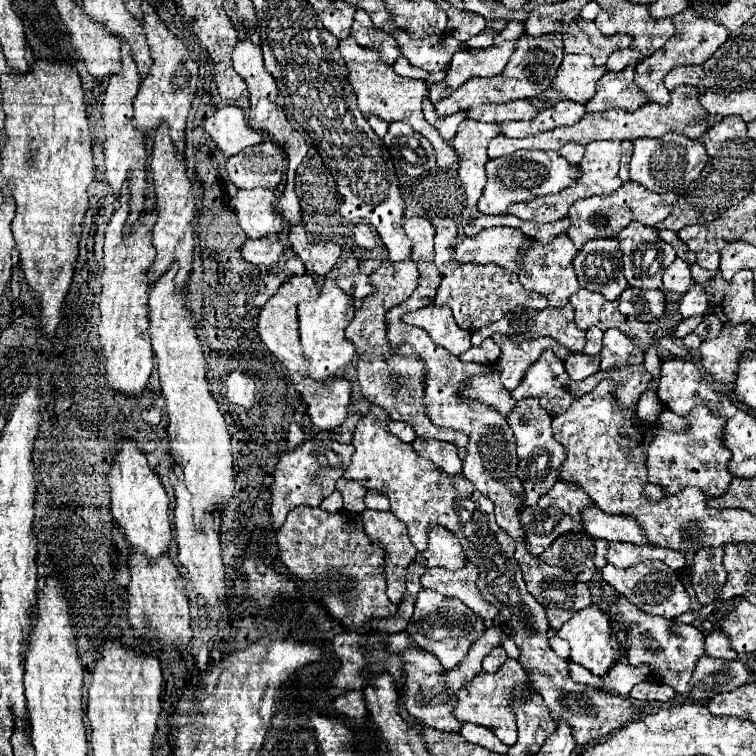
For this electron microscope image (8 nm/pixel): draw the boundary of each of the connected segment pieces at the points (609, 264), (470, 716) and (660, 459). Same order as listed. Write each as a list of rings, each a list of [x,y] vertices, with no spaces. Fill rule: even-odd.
[[[615,238],[589,240],[573,260],[581,288],[601,292],[607,300],[617,300],[627,288],[621,272],[621,250]]]
[[[507,660],[495,674],[487,674],[487,672],[479,672],[477,676],[473,676],[473,680],[463,684],[465,690],[457,692],[459,704],[455,708],[455,718],[463,720],[463,722],[473,722],[479,726],[485,726],[489,730],[493,730],[497,734],[497,738],[501,742],[505,742],[507,746],[513,746],[517,742],[517,726],[515,726],[515,714],[513,714],[513,692],[517,688],[529,688],[531,692],[535,690],[531,680],[527,678],[527,672],[521,668],[521,664],[517,660]]]
[[[697,406],[689,416],[687,432],[669,432],[665,428],[657,428],[657,436],[649,446],[649,482],[665,488],[667,494],[677,494],[687,486],[699,488],[705,496],[721,496],[727,492],[729,482],[733,480],[727,464],[731,460],[731,452],[723,448],[721,432],[725,420],[711,414],[705,406]]]

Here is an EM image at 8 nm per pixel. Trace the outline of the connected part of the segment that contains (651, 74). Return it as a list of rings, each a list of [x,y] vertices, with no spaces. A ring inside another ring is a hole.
[[[683,10],[679,14],[673,16],[675,20],[675,28],[677,32],[667,40],[667,44],[663,48],[659,48],[655,54],[651,54],[649,58],[645,58],[637,72],[635,72],[635,84],[647,94],[647,98],[651,102],[659,102],[659,104],[667,104],[669,102],[669,90],[663,84],[663,78],[669,70],[673,70],[675,66],[702,65],[707,58],[713,56],[713,52],[727,40],[729,30],[721,28],[721,24],[699,16],[693,10]]]

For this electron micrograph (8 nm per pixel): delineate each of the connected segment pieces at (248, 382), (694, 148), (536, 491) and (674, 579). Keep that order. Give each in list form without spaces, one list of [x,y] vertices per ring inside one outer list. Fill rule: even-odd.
[[[243,370],[231,372],[225,381],[226,397],[246,410],[251,410],[255,404],[256,385]]]
[[[677,132],[663,134],[661,138],[637,138],[633,142],[633,146],[635,146],[635,150],[633,150],[631,164],[629,164],[631,180],[639,182],[641,186],[645,186],[647,190],[651,190],[655,194],[685,192],[685,188],[701,174],[701,170],[705,168],[705,164],[709,160],[701,140],[693,140],[693,138],[687,138]]]
[[[525,398],[517,402],[513,412],[509,412],[507,424],[513,428],[517,438],[517,456],[519,456],[517,476],[525,486],[525,506],[533,506],[559,480],[559,466],[565,460],[565,448],[561,448],[561,444],[557,444],[557,440],[553,438],[551,416],[541,408],[539,400]]]
[[[645,560],[633,568],[615,568],[613,564],[607,564],[601,570],[601,576],[607,584],[611,584],[621,596],[625,596],[631,604],[635,604],[639,610],[653,614],[653,616],[663,616],[663,618],[677,618],[683,612],[689,610],[691,598],[685,592],[685,586],[675,570],[671,570],[667,564],[659,560]]]

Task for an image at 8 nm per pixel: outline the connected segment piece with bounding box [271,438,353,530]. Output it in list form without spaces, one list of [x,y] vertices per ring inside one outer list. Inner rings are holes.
[[[311,438],[305,444],[297,446],[295,450],[285,452],[279,458],[273,472],[275,476],[275,482],[271,486],[273,528],[275,530],[281,528],[287,514],[301,504],[319,506],[321,500],[327,498],[335,490],[335,482],[343,476],[345,468],[351,464],[351,454],[353,454],[351,444],[339,444],[335,440],[319,440],[319,438]]]

